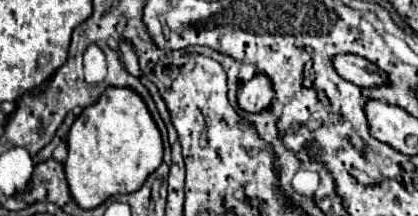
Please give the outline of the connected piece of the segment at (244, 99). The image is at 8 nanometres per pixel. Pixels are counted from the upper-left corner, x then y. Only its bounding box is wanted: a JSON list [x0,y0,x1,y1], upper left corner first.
[238,73,274,113]

